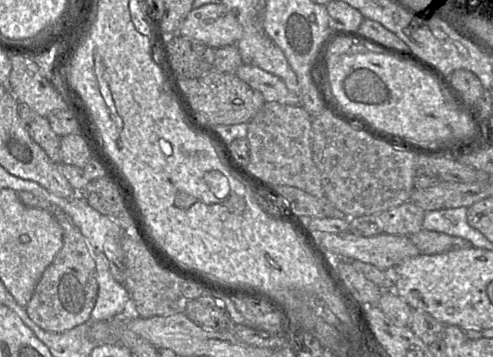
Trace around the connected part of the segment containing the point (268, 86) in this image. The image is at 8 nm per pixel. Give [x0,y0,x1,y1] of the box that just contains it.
[234,64,300,105]

